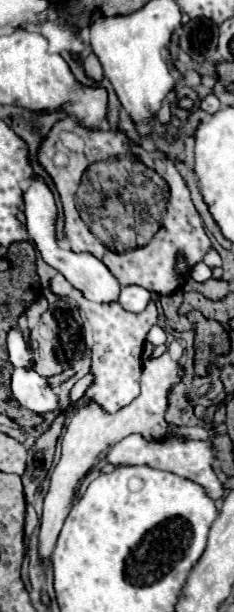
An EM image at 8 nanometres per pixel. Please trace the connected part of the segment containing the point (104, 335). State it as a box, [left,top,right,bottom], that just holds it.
[50,274,158,414]

